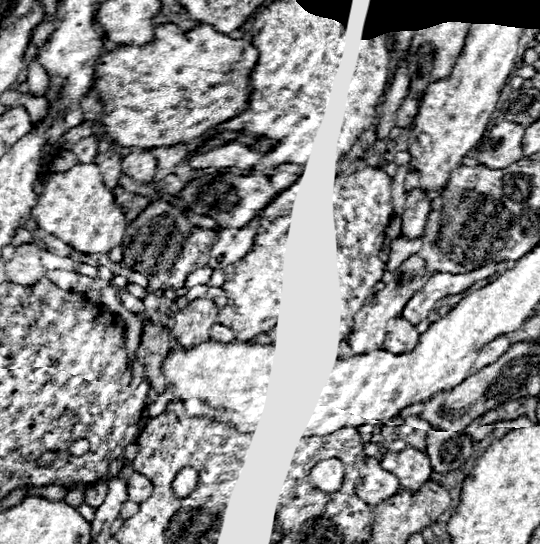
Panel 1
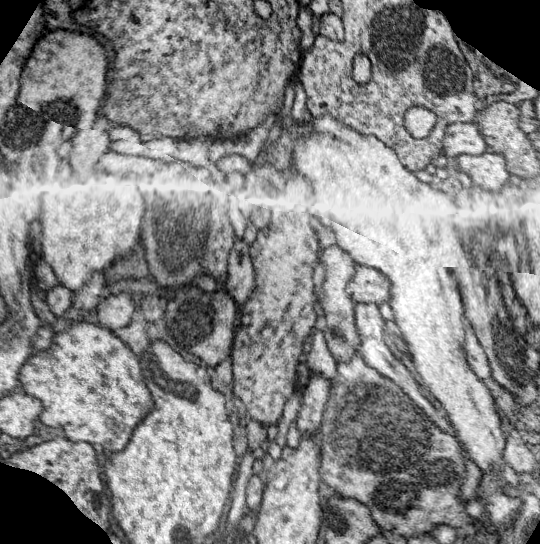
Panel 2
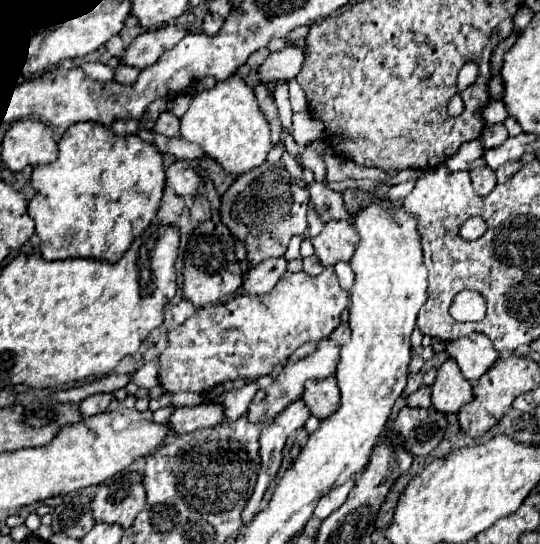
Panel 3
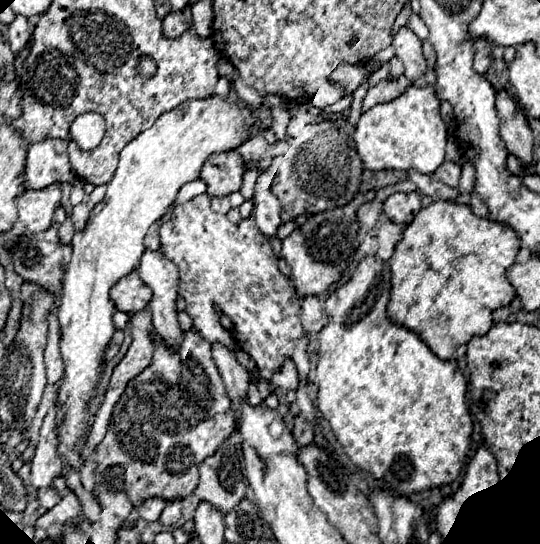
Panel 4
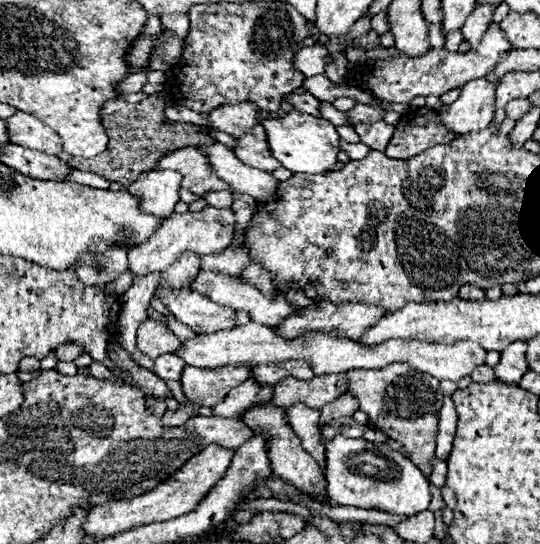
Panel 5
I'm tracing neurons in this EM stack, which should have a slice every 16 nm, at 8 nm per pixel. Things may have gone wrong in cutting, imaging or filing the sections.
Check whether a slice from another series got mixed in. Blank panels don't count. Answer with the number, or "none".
5

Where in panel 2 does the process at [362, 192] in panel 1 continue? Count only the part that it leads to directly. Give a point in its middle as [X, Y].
[276, 323]

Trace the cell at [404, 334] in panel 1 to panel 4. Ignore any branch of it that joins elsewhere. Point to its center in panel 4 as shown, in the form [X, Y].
[131, 296]

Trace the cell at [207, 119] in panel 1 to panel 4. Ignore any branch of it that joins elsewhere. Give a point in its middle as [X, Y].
[448, 267]

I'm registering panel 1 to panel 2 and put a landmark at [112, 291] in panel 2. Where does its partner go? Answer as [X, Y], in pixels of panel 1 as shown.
[126, 178]

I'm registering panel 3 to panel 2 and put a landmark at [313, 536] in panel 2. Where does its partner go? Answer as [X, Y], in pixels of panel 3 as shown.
[93, 481]

